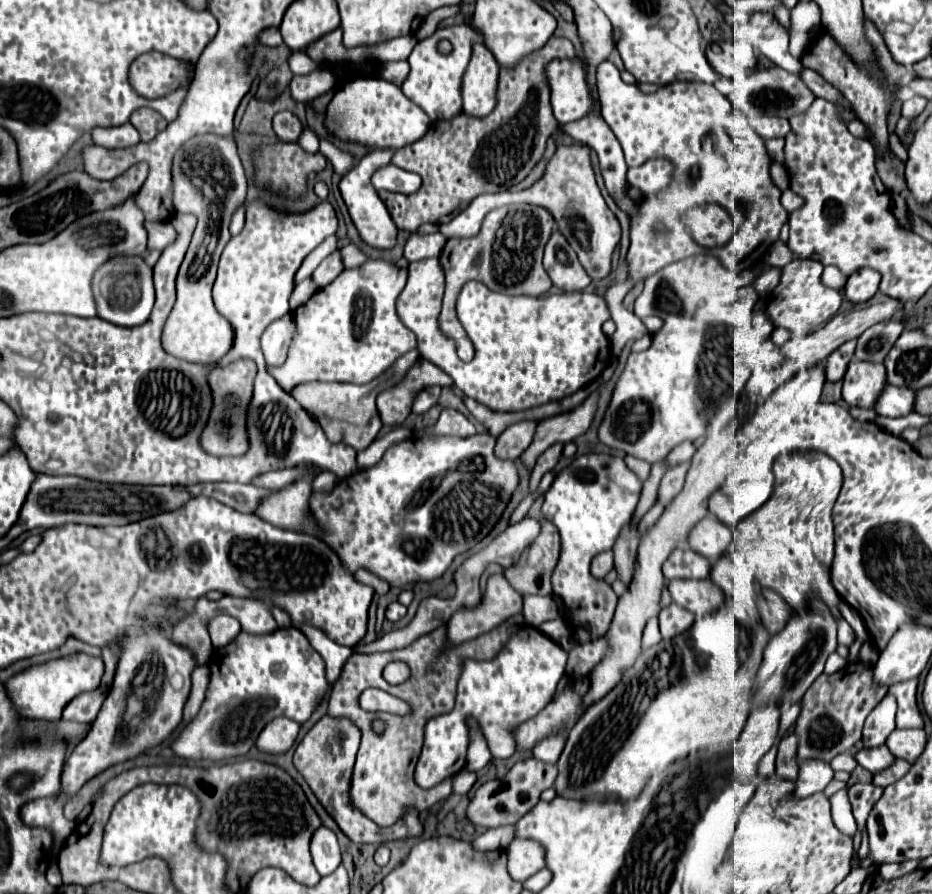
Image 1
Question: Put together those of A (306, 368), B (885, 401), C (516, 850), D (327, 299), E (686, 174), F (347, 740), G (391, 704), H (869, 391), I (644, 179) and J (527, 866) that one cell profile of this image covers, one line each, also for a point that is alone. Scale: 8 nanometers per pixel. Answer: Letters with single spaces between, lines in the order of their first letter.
A D
B
C J
E
F
G
H
I

